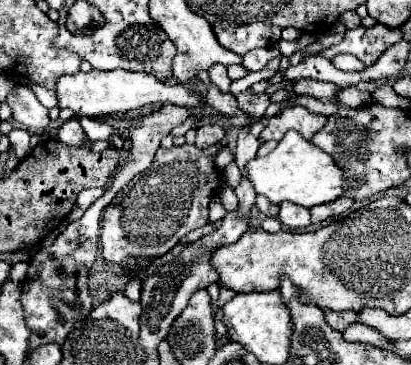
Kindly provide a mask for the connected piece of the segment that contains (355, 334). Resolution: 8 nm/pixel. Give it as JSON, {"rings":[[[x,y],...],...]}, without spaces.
{"rings":[[[354,324],[348,330],[344,330],[344,338],[374,344],[378,348],[390,348],[390,344],[392,344],[392,340],[382,336],[376,328],[370,328],[370,326],[364,326],[364,324]]]}

